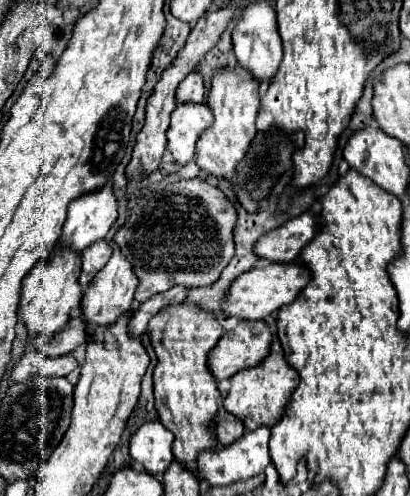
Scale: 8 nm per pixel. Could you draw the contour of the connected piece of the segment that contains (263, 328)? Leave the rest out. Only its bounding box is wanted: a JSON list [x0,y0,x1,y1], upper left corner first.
[207,321,271,381]

